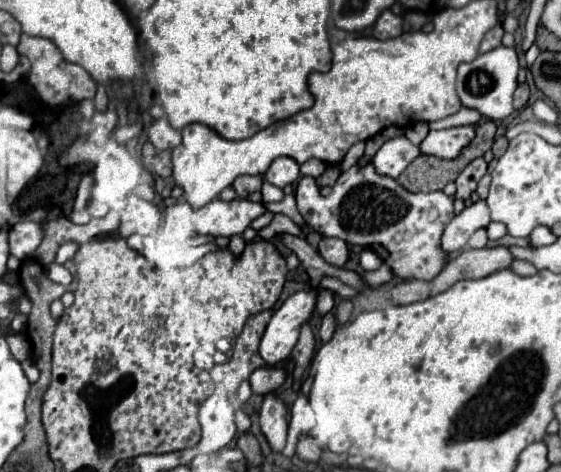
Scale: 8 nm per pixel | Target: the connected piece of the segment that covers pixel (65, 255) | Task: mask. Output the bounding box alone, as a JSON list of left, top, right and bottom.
[56,242,78,264]

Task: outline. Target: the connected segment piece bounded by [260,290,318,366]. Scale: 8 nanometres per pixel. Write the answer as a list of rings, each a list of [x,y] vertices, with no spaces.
[[[300,290],[286,298],[286,302],[274,312],[260,342],[260,356],[266,364],[274,366],[286,360],[298,342],[300,326],[306,324],[316,308],[316,290]]]

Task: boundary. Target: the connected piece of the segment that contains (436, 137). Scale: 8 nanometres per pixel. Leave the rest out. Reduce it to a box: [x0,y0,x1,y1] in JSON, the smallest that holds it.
[420,126,474,160]

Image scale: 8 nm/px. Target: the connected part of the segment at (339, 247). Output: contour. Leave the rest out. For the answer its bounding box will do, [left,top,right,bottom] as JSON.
[318,238,348,266]

